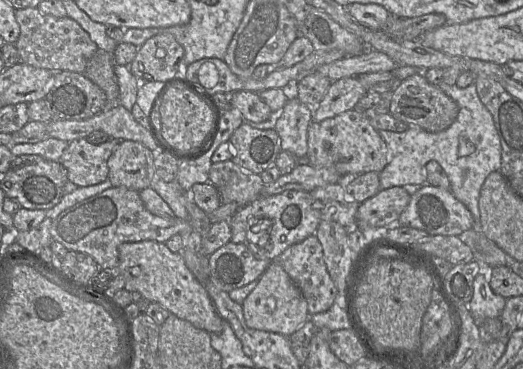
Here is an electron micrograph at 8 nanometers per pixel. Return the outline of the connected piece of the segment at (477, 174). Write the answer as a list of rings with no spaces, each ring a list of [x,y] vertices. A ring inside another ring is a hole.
[[[444,81],[439,88],[453,98],[459,105],[459,114],[456,121],[441,132],[428,132],[419,127],[409,127],[404,132],[380,130],[380,136],[389,148],[389,162],[379,173],[380,190],[402,186],[417,191],[427,183],[426,164],[437,161],[444,169],[450,182],[450,191],[454,197],[463,203],[473,217],[473,227],[481,231],[480,212],[478,207],[481,187],[487,176],[494,171],[500,171],[502,160],[501,141],[495,126],[494,118],[479,98],[476,84],[472,83],[465,88],[456,84],[448,85]],[[466,138],[473,146],[473,152],[460,156],[459,141]]]

